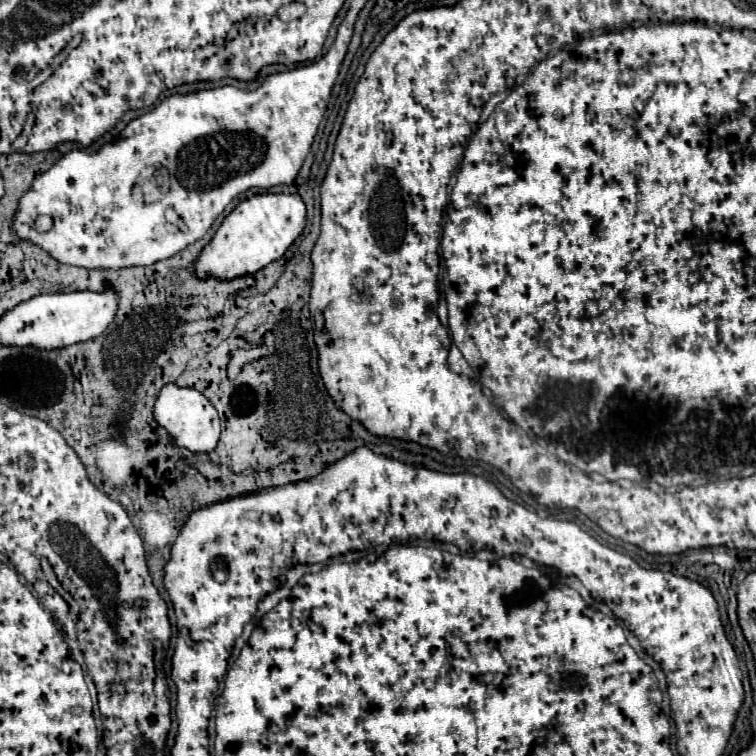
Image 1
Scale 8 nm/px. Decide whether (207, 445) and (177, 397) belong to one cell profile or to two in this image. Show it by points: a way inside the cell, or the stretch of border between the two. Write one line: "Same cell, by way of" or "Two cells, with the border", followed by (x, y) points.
Same cell, by way of (189, 424)

